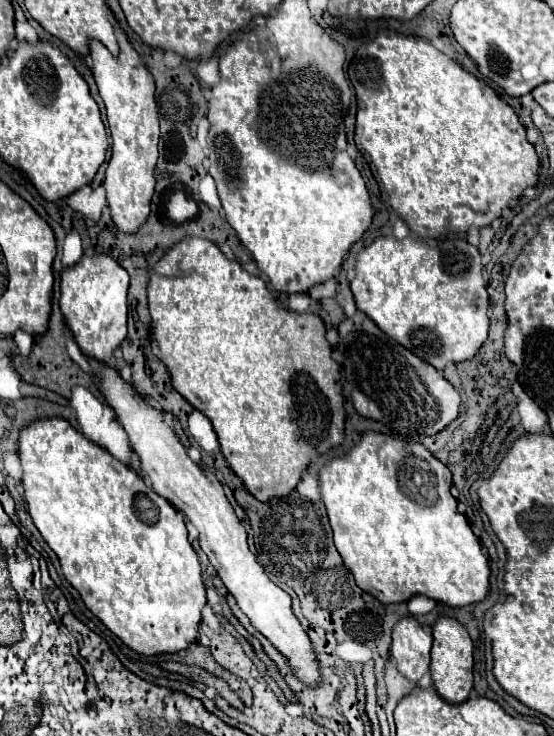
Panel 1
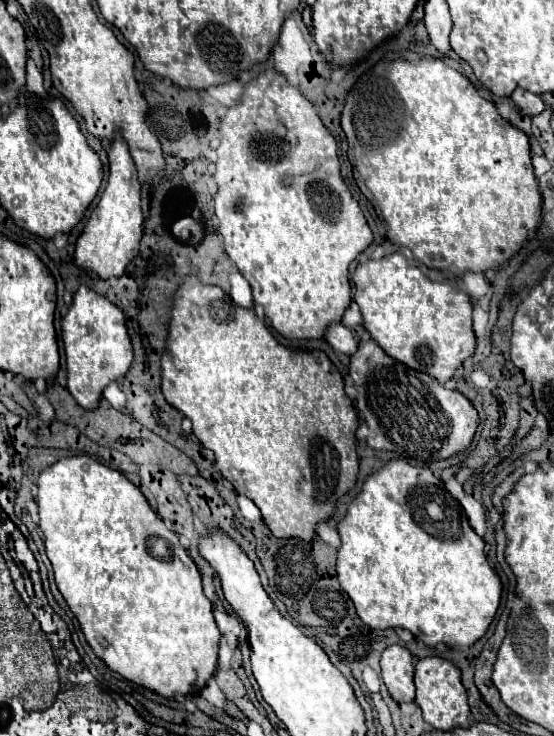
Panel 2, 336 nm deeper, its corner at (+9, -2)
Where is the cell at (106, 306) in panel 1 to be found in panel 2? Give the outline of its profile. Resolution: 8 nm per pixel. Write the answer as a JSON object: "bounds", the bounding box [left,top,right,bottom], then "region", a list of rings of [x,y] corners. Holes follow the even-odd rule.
{"bounds":[62,285,134,409],"region":[[[82,285],[74,295],[68,315],[62,319],[62,341],[68,365],[68,389],[80,407],[96,409],[102,391],[124,377],[134,361],[126,319],[106,297]]]}

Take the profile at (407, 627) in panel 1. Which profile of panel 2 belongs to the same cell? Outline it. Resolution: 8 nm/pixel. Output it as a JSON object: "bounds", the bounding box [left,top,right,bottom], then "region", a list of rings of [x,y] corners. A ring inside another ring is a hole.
{"bounds":[380,645,414,703],"region":[[[392,645],[380,659],[382,681],[396,703],[414,701],[414,663],[412,655],[402,645]]]}

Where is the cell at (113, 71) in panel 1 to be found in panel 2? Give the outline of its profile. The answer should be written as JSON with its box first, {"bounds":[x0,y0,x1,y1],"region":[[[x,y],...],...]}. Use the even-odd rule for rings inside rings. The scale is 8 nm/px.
{"bounds":[74,135,142,279],"region":[[[122,135],[114,137],[114,143],[108,151],[110,175],[108,185],[100,197],[98,207],[92,211],[84,233],[76,241],[74,263],[86,273],[94,273],[100,279],[120,277],[126,271],[126,265],[138,255],[140,237],[142,237],[142,193],[138,183],[136,165],[128,153],[128,145]]]}

